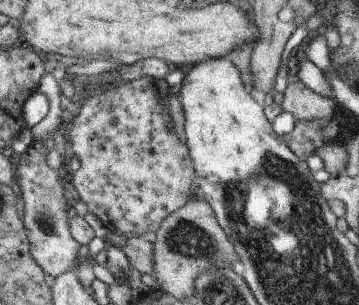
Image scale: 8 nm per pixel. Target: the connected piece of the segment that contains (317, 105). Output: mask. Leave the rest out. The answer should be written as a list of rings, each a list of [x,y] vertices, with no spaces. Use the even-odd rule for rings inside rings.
[[[291,79],[286,88],[283,88],[281,107],[284,112],[290,112],[299,120],[332,119],[337,109],[337,102],[331,98],[315,94],[314,90],[305,86],[302,81]]]

